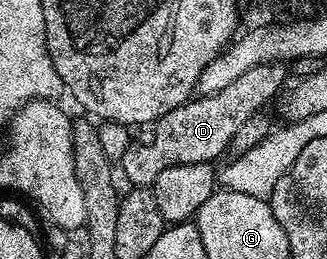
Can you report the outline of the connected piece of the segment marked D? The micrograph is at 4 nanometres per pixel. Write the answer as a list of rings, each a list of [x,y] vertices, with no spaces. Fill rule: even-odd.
[[[285,63],[258,64],[229,83],[224,90],[199,95],[168,110],[168,114],[154,121],[154,133],[151,134],[150,140],[144,141],[143,144],[132,142],[128,150],[124,150],[120,172],[122,168],[123,174],[131,180],[131,185],[150,186],[163,170],[168,170],[168,166],[217,161],[217,156],[229,149],[232,138],[245,126],[248,118],[263,111],[267,107],[266,102],[283,91],[282,83],[285,82],[286,76],[288,77],[288,68]]]

